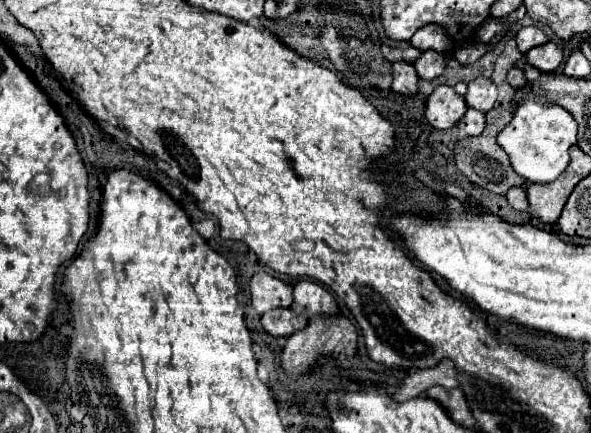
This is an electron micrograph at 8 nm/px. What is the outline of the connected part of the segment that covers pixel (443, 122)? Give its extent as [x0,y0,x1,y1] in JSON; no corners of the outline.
[425,85,469,129]

